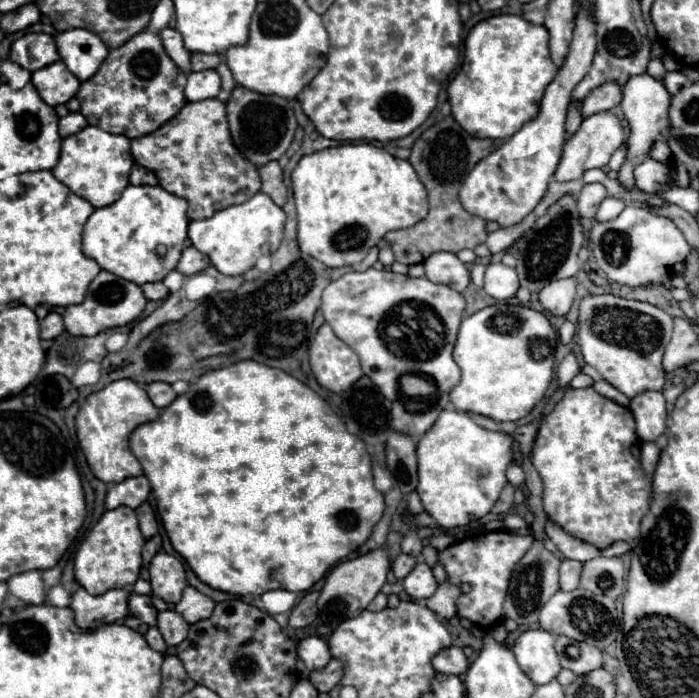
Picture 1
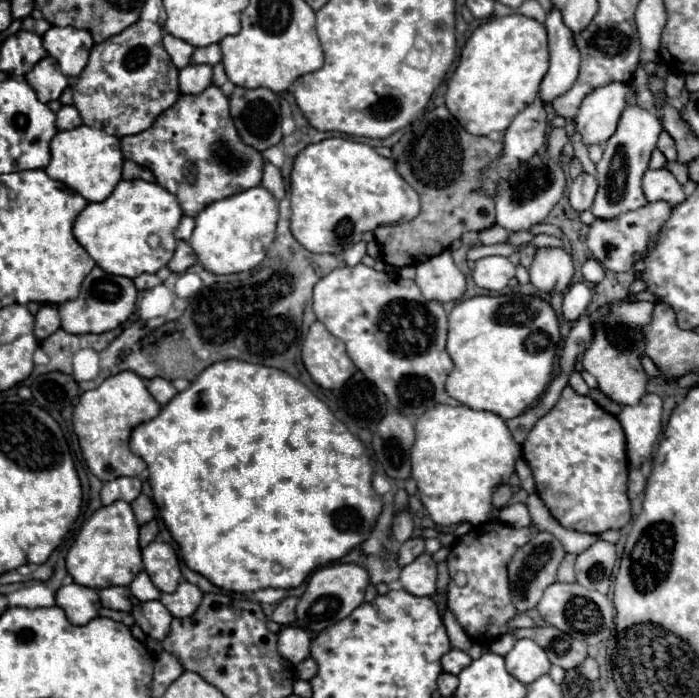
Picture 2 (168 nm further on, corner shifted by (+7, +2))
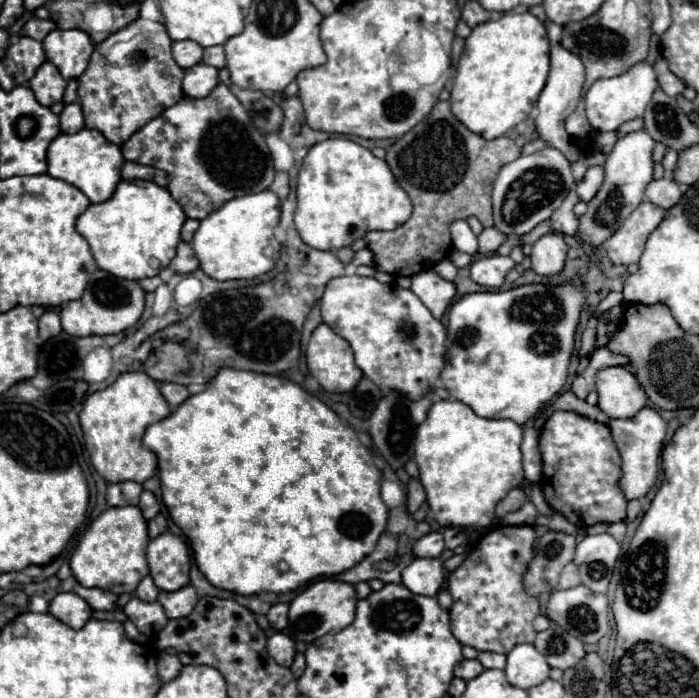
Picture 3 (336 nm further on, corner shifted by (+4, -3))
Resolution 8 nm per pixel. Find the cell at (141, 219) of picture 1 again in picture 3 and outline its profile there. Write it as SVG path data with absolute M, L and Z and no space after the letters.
M120 181L114 195L104 201L90 205L76 221L76 231L88 241L92 255L96 259L96 265L120 279L132 279L140 281L146 277L154 277L160 273L160 269L168 267L168 263L176 255L176 245L180 241L180 229L186 221L186 215L182 207L172 199L172 195L158 187L152 181Z

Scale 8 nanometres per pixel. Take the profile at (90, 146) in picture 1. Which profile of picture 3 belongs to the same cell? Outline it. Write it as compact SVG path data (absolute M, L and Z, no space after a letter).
M82 129L74 135L60 133L48 147L48 175L78 187L92 203L104 203L104 199L112 197L112 191L120 183L122 165L124 157L120 147L108 143L96 129Z

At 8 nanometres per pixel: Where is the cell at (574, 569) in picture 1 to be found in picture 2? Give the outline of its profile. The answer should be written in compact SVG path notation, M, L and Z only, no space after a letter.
M567 554L559 566L557 582L575 582L575 556Z

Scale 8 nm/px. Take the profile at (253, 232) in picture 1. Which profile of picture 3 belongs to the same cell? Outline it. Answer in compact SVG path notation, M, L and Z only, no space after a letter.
M270 189L228 201L224 207L202 219L198 231L194 233L190 245L196 251L200 269L216 281L254 279L268 273L280 255L280 243L274 237L278 221L280 199Z

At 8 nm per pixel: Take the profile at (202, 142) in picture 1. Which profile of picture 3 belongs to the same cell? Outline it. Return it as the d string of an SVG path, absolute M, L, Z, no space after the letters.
M218 83L216 89L204 99L182 97L180 103L168 107L162 115L158 115L136 135L132 135L132 139L122 145L122 155L126 161L162 169L170 181L168 191L182 205L186 217L196 221L202 221L212 211L218 211L230 199L268 189L276 173L264 135L252 125L248 109L232 95L232 91L224 83Z

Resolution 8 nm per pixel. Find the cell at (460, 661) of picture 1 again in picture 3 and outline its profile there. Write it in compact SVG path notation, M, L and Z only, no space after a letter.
M462 659L456 667L454 667L454 675L464 679L464 681L470 681L474 679L476 675L480 675L484 671L484 667L480 665L478 659Z

